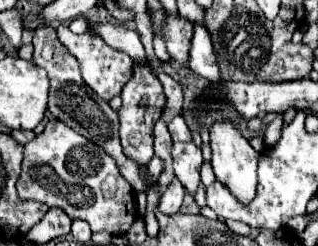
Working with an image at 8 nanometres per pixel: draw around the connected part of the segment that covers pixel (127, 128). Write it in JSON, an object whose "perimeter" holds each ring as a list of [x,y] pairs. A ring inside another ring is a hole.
{"perimeter":[[[134,63],[134,75],[122,89],[122,107],[118,111],[118,117],[120,117],[120,139],[122,139],[122,147],[126,151],[126,157],[134,159],[142,167],[154,157],[152,129],[154,129],[154,123],[162,115],[164,103],[166,103],[166,99],[164,99],[160,79],[156,75],[152,75],[152,69],[148,65]]]}

